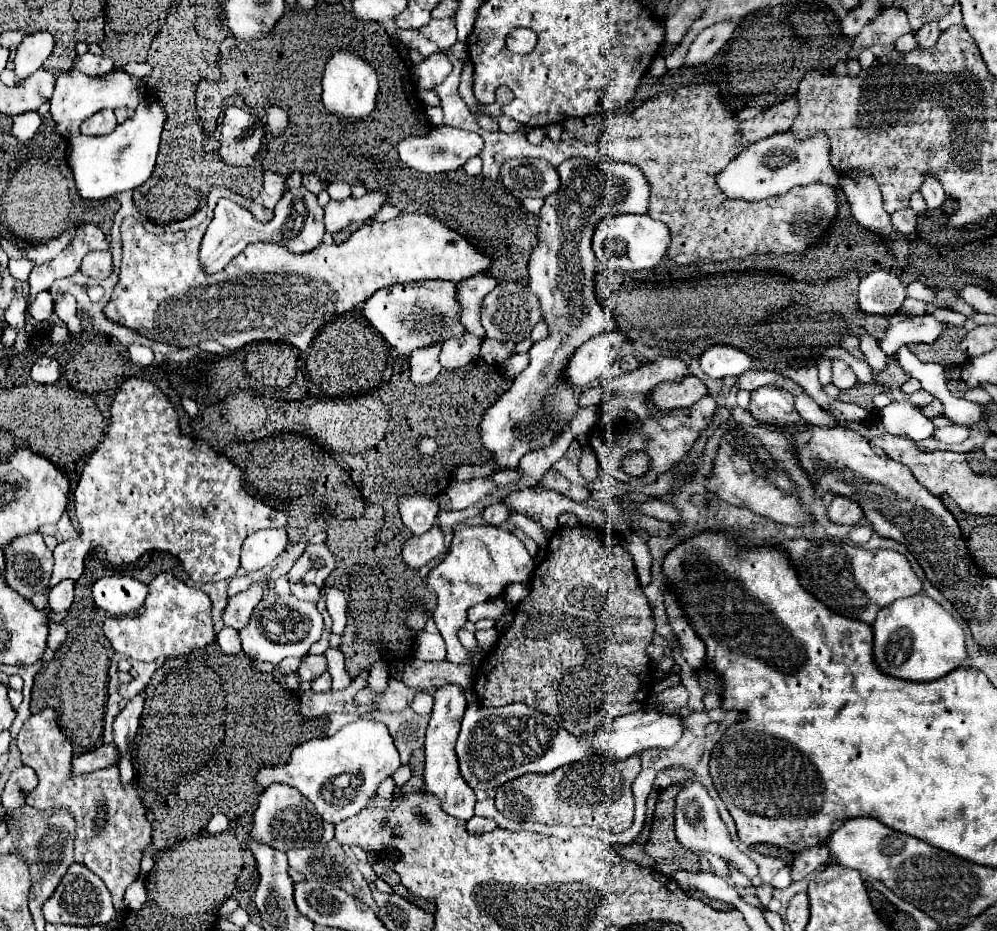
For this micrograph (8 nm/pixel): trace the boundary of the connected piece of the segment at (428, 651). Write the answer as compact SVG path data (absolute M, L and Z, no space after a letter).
M422 631L422 633L418 635L416 657L422 659L422 661L444 661L444 659L446 659L444 639L440 639L438 633Z

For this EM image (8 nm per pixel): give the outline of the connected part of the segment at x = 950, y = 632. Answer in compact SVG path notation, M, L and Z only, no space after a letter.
M918 593L912 597L896 599L880 611L874 625L874 657L878 667L898 679L908 681L934 681L954 671L966 657L964 631L956 619L942 609L932 597Z

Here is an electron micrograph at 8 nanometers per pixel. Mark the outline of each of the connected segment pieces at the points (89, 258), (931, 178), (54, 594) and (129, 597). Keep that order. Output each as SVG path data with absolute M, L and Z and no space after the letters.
M92 251L82 259L80 271L94 279L106 279L112 273L112 255L108 251Z
M928 173L924 177L922 187L920 187L920 193L922 193L922 197L924 197L924 201L926 201L926 205L930 209L938 209L944 203L944 199L946 199L946 193L942 189L940 179L936 175L932 175L932 173Z
M64 579L58 585L52 587L50 591L50 607L54 613L60 613L72 605L72 591L74 591L74 581Z
M102 577L94 583L92 595L98 607L110 615L128 615L142 607L148 593L147 585L132 577Z

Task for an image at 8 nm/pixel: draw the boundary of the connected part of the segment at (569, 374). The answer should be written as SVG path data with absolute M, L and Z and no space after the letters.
M620 329L596 335L572 355L572 361L564 371L566 379L578 389L586 387L586 383L596 381L598 377L602 377L602 369L608 369L612 365L626 341L628 337Z

